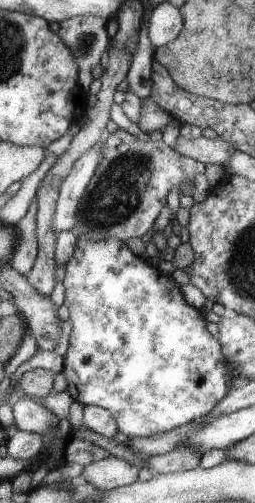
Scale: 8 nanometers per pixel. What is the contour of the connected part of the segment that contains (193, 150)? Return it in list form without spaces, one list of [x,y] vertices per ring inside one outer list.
[[[204,136],[195,139],[185,139],[178,137],[174,149],[178,155],[185,156],[195,161],[200,161],[203,165],[207,163],[217,163],[217,165],[227,165],[231,155],[235,153],[235,147],[223,141],[221,137],[208,139]]]

